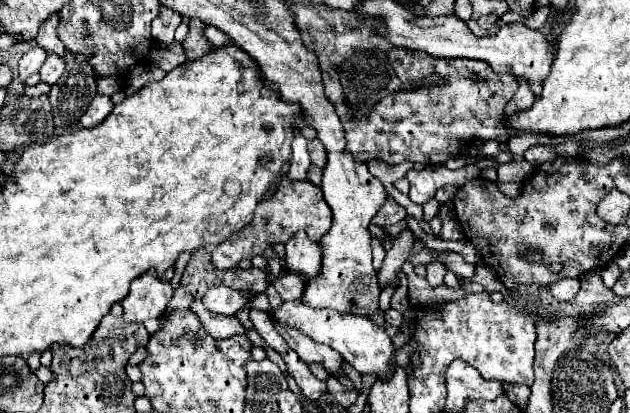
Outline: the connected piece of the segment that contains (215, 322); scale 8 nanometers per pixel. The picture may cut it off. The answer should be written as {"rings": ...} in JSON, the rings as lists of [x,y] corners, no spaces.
{"rings":[[[194,301],[192,311],[198,315],[202,327],[208,329],[210,335],[214,335],[214,339],[224,339],[224,337],[230,337],[236,333],[246,333],[246,329],[238,323],[236,317],[208,313],[208,309],[202,305],[202,301]]]}

